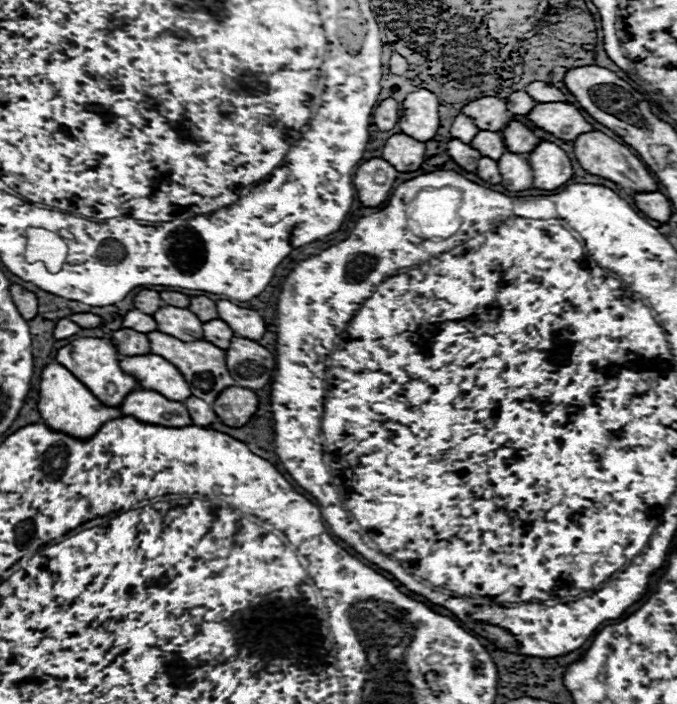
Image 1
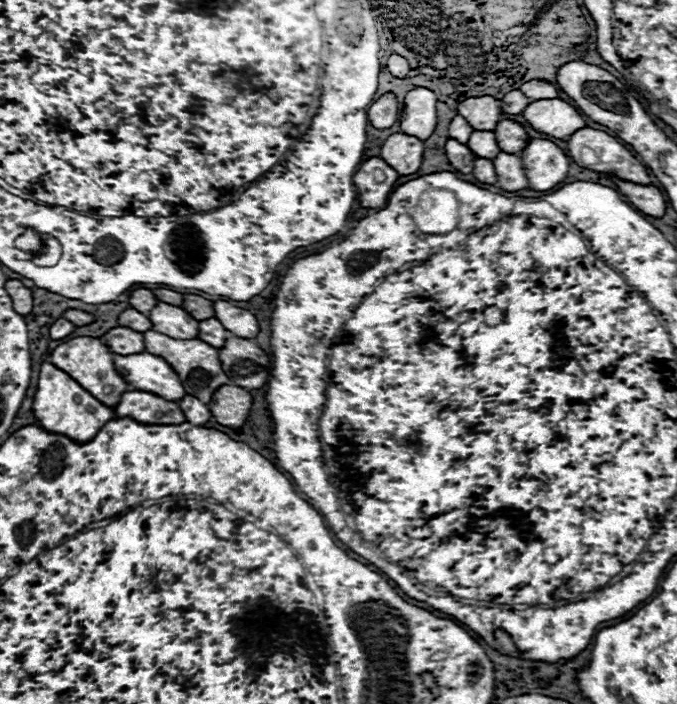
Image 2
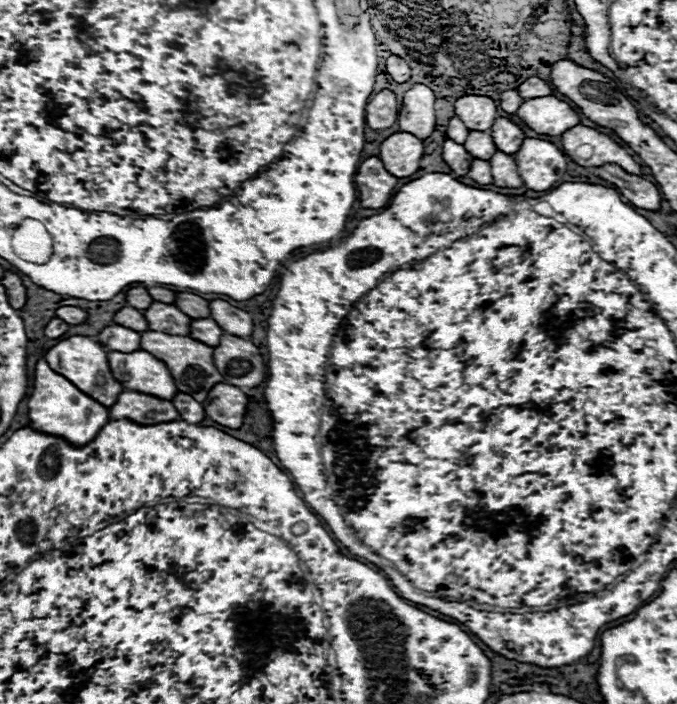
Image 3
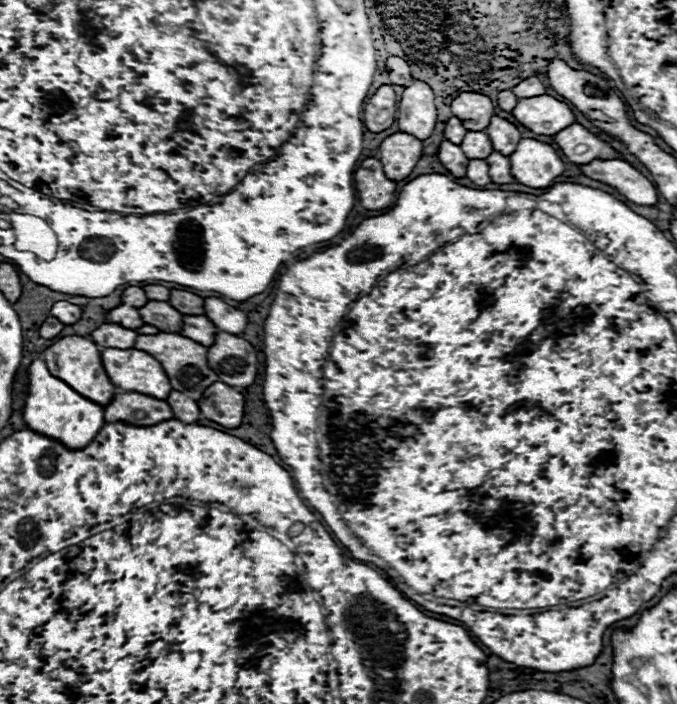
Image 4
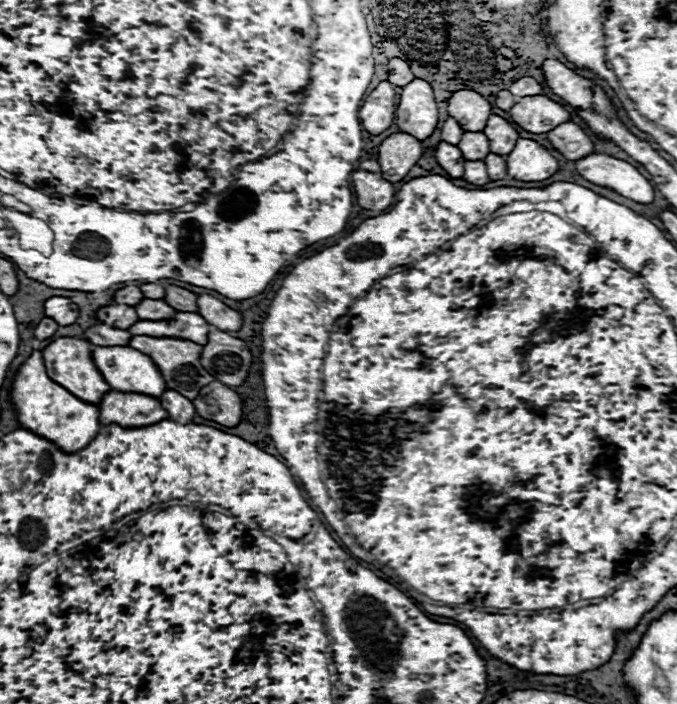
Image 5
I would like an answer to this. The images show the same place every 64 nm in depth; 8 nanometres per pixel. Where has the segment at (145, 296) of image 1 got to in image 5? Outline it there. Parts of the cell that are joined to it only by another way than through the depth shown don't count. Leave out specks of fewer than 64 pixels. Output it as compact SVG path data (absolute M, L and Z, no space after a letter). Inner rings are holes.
M126 286L126 288L122 288L122 290L116 292L114 300L116 300L116 304L136 306L136 304L140 304L144 300L144 294L142 294L142 290L138 286Z

